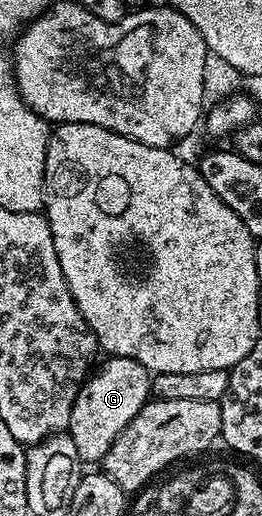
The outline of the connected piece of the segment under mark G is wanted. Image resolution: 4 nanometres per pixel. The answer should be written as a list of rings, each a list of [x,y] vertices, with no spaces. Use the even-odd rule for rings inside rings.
[[[109,356],[107,360],[100,370],[97,368],[84,382],[70,411],[66,433],[74,439],[74,447],[78,447],[78,455],[84,463],[103,462],[114,439],[122,435],[124,428],[140,414],[142,407],[152,397],[153,374],[145,365],[125,357]]]

